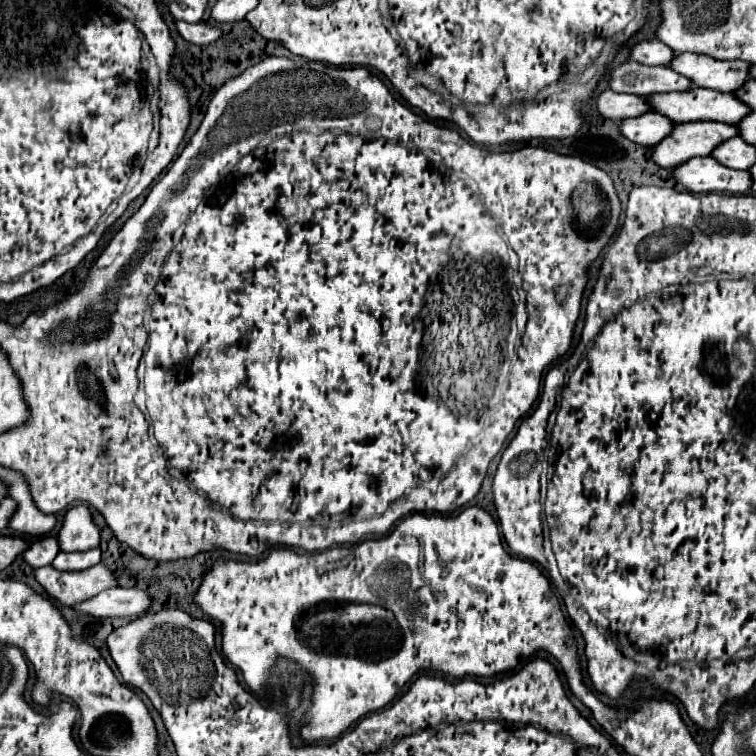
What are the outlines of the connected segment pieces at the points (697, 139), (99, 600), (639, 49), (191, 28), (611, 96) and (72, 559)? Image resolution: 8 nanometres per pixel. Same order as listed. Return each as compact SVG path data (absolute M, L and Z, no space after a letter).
M691 121L683 123L673 137L653 147L653 161L661 167L677 167L693 157L707 157L723 141L737 137L739 127L719 121Z
M107 589L93 597L93 601L83 601L81 605L73 605L81 613L89 613L93 617L141 617L151 607L151 595L141 589Z
M653 39L653 41L641 41L635 45L631 57L641 63L641 65L657 65L657 67L665 67L669 65L677 53L669 47L665 47L659 39Z
M177 21L177 31L181 33L181 37L189 43L195 45L211 45L217 39L221 39L223 31L219 27L211 27L207 23L185 23L185 21Z
M611 89L603 91L597 99L597 109L605 119L623 121L631 117L639 117L643 113L653 111L647 97L641 95L629 95L629 93L615 93Z
M89 549L81 553L59 553L53 561L53 567L59 571L83 571L101 563L101 549Z

